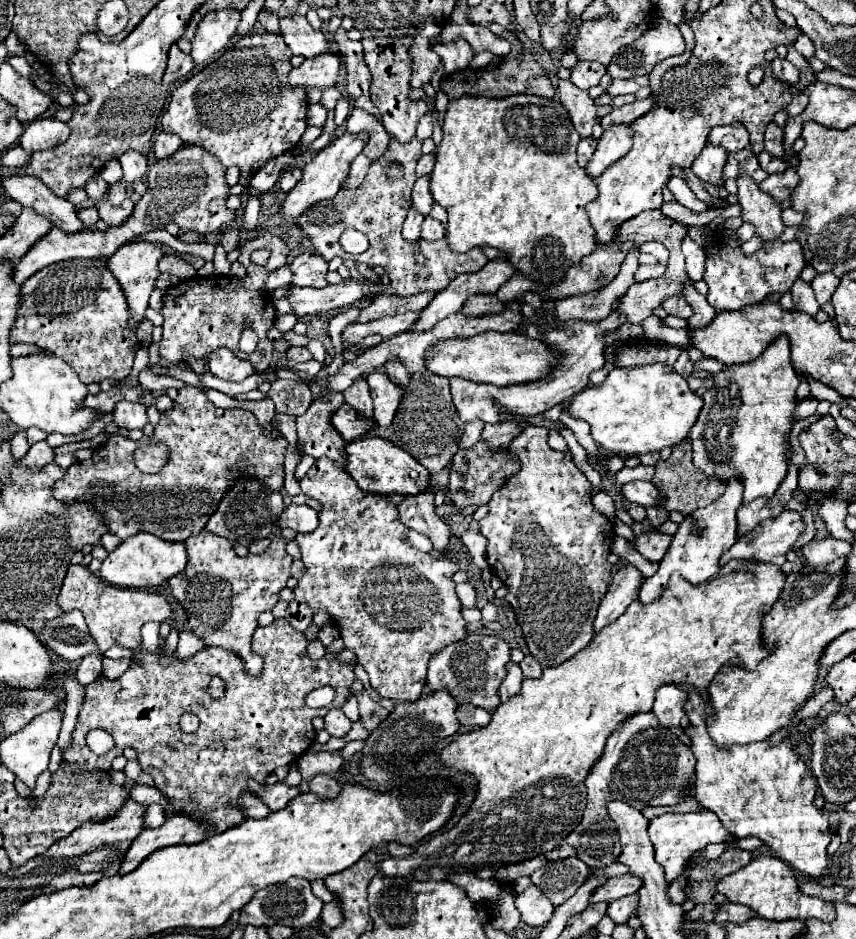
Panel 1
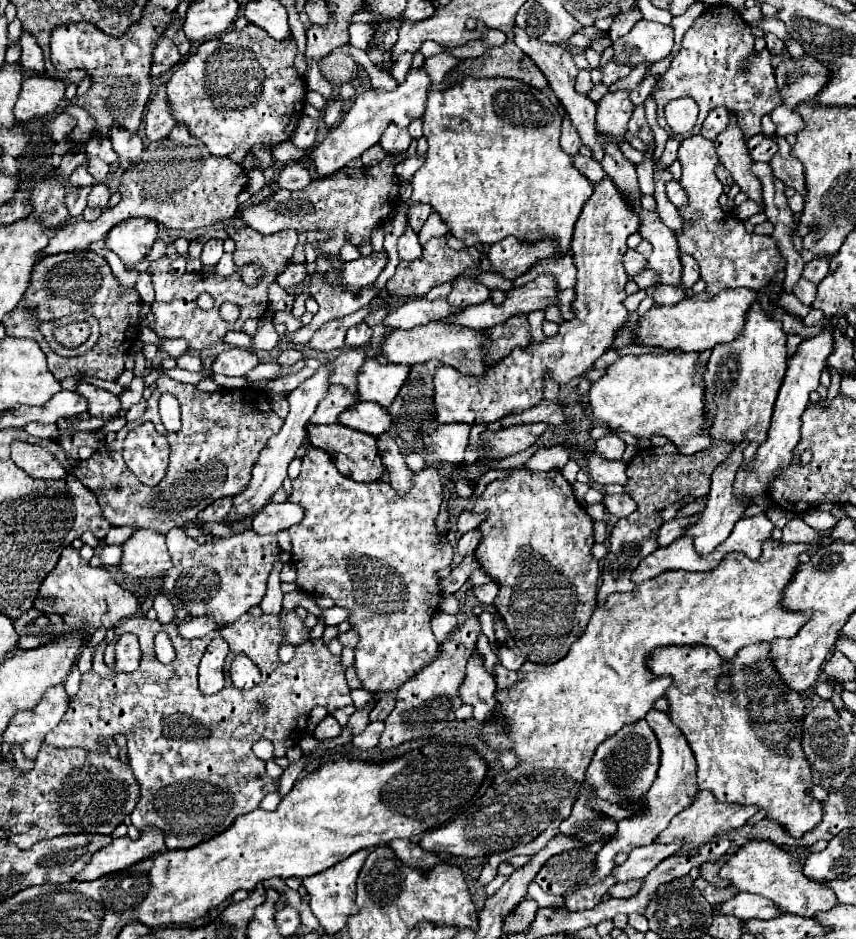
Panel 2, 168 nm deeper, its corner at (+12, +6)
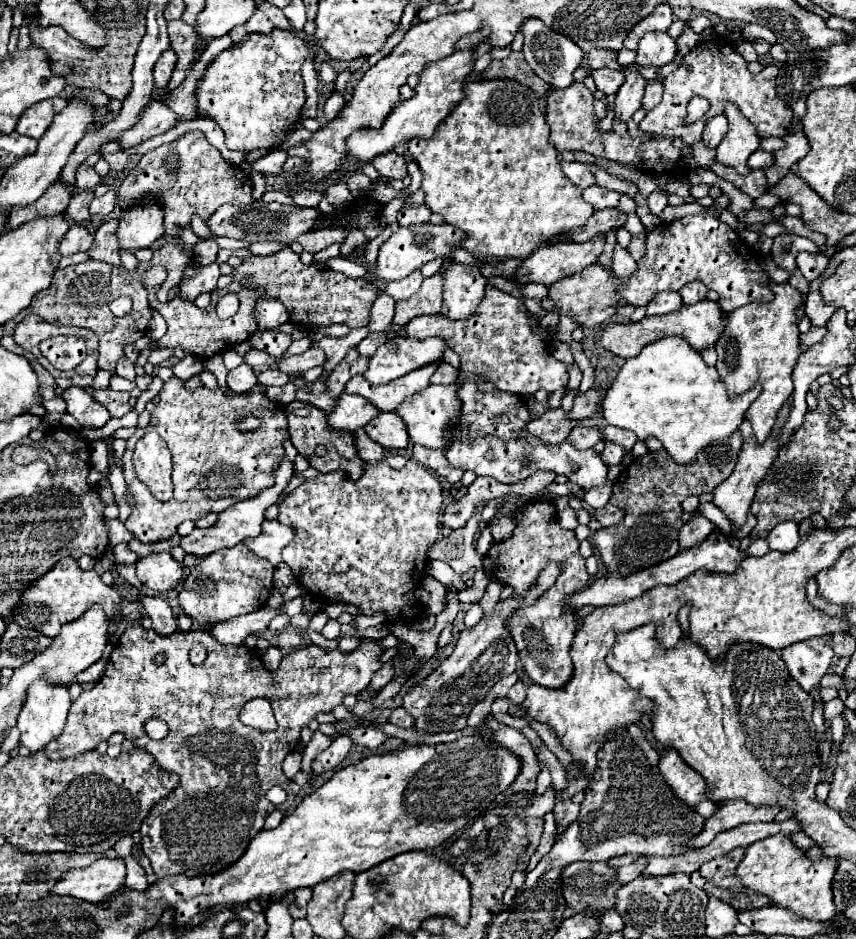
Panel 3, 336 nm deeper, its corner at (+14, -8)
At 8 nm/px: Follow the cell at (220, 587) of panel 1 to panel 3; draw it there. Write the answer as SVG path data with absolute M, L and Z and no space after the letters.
M237 544L233 548L217 550L199 560L199 564L195 564L187 574L177 598L185 614L205 626L263 608L267 604L271 588L273 566L269 564L269 560L261 560L259 556L249 552L245 544Z

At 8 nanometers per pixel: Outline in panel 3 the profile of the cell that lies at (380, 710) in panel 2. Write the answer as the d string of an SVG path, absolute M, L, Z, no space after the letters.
M395 708L389 716L389 722L401 728L413 728L413 718L405 712L405 708Z

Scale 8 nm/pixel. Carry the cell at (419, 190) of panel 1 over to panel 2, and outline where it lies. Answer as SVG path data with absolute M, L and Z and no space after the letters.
M432 210L422 229L418 233L419 242L424 245L431 238L442 237L448 233L448 227L443 224L439 214Z

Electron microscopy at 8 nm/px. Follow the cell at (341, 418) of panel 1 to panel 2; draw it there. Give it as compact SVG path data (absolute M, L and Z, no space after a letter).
M359 402L341 414L339 424L371 436L381 436L391 428L393 420L391 414L387 414L387 410L377 402Z

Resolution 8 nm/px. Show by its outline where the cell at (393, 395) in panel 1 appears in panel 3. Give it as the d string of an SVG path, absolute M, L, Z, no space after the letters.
M429 364L427 368L409 372L409 376L401 376L401 380L393 380L381 386L369 384L363 376L353 376L349 384L345 386L345 392L367 398L381 412L395 412L401 406L401 402L405 402L409 396L417 394L419 390L427 388L429 378L435 372L435 368L437 364Z

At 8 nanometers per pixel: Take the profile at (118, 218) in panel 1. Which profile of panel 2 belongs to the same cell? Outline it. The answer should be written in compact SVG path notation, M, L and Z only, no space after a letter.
M95 184L93 186L93 190L91 190L91 194L89 194L89 206L91 208L95 208L95 206L99 206L99 208L107 208L107 202L109 202L109 194L107 194L107 186L105 184Z

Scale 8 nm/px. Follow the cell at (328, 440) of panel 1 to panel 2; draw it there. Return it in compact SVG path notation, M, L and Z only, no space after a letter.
M329 386L325 398L319 402L317 412L311 416L311 424L333 424L347 410L359 402L357 394L351 394L343 386Z

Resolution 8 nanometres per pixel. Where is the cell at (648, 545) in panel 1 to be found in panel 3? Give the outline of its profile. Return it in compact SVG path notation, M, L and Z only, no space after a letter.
M697 516L691 518L681 530L679 530L679 546L681 548L693 548L695 544L701 544L701 540L705 540L705 536L715 530L715 524L709 522L705 516Z

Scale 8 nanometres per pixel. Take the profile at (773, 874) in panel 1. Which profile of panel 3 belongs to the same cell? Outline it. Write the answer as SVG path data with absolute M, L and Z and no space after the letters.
M783 834L759 840L745 850L745 858L739 862L735 876L743 882L747 890L769 896L775 906L781 906L801 918L813 922L833 922L835 904L831 892L831 880L837 868L835 858L823 858L821 862L811 862L801 850L797 850L789 838Z

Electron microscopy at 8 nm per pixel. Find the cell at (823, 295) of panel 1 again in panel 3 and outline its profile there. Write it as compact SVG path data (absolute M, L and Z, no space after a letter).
M799 252L797 254L797 268L805 276L807 282L817 280L829 264L829 258L823 254L809 254L809 252Z

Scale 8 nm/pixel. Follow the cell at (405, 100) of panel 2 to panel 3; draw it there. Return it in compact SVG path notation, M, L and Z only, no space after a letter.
M481 28L479 32L469 34L461 42L457 42L455 54L437 60L433 64L427 64L425 72L421 72L419 76L419 84L415 86L415 96L397 102L397 106L383 120L381 128L361 128L351 134L347 142L347 158L357 162L369 162L377 154L391 152L399 144L407 144L413 138L429 138L435 132L437 124L451 112L451 108L463 100L463 80L473 68L473 60L471 60L473 46L477 46L487 36L489 36L489 28Z

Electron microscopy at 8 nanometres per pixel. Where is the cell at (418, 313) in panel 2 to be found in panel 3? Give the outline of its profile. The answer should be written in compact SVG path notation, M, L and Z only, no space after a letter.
M491 286L485 288L483 302L471 318L449 320L443 314L417 316L409 324L405 324L405 336L413 340L425 340L427 336L445 338L449 348L459 354L459 372L465 374L467 380L471 380L473 376L481 376L493 382L495 388L511 394L535 394L537 390L553 394L565 388L569 380L565 364L555 360L549 354L549 346L531 332L523 300Z

